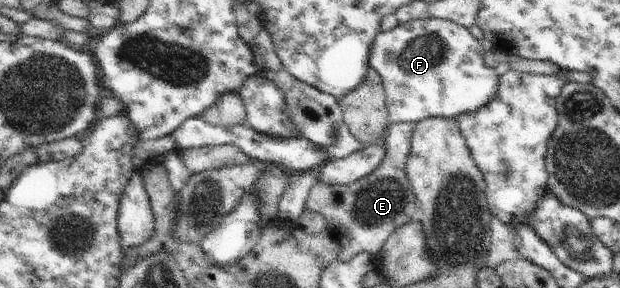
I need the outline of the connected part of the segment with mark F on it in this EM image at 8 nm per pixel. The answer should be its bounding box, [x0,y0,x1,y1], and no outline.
[369,17,499,123]

